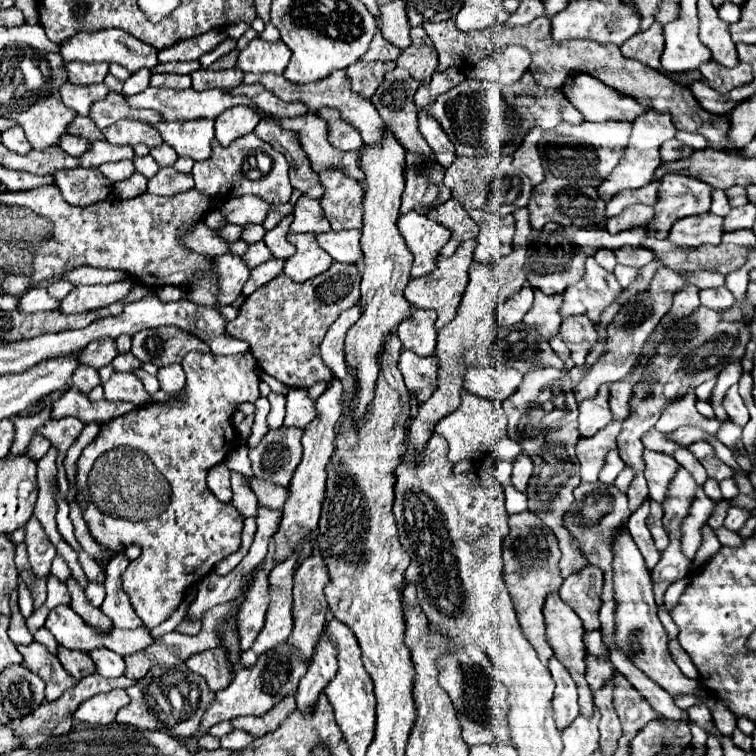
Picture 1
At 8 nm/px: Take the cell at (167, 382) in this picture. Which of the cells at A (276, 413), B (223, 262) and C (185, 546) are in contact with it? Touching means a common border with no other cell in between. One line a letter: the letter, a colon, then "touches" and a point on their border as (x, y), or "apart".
A: apart
B: apart
C: touches (185, 374)

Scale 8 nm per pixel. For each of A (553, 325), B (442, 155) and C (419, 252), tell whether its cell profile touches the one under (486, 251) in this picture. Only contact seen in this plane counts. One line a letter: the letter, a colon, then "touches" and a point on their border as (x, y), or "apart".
A: apart
B: apart
C: apart

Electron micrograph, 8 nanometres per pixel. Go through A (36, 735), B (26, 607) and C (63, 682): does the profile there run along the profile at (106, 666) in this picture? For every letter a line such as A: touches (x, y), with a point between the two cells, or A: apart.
A: touches (108, 677)
B: apart
C: apart

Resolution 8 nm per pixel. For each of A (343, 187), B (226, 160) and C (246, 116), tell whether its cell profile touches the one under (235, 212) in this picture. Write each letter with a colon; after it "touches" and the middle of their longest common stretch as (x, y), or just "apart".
A: apart
B: touches (249, 194)
C: apart

